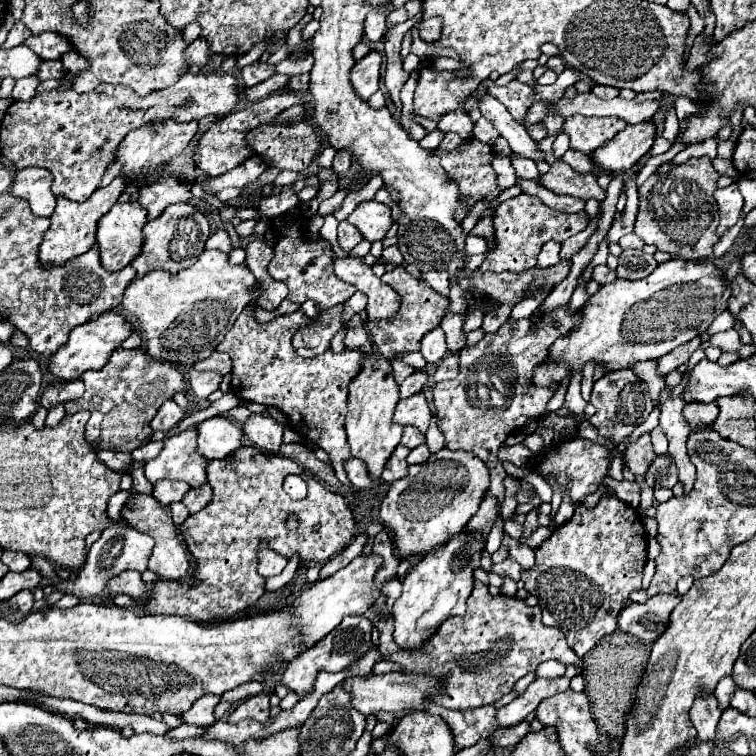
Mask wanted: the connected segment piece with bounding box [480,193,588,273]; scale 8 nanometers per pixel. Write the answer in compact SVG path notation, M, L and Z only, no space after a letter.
M518 195L514 199L508 199L504 203L498 205L496 215L494 215L494 229L496 229L496 237L498 237L498 245L494 249L494 253L486 255L486 259L480 265L482 273L502 273L502 271L510 271L510 273L522 273L526 269L532 269L536 265L536 257L542 249L542 245L546 241L550 241L552 237L572 237L576 233L580 233L582 229L586 229L586 213L562 213L562 211L554 211L546 205L540 203L538 197L534 195Z

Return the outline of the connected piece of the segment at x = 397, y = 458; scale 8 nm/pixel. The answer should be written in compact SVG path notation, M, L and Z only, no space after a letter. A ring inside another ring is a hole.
M398 445L394 449L394 455L390 455L386 467L384 467L384 473L382 473L382 481L386 483L392 483L396 479L402 479L408 475L408 463L406 463L406 455L410 453L408 447L404 445Z

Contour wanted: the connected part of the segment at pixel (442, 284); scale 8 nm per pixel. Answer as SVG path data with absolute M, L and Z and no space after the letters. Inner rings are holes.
M428 271L428 273L422 273L422 279L434 289L438 291L440 295L448 295L450 289L448 289L448 283L450 283L450 277L446 275L446 271Z

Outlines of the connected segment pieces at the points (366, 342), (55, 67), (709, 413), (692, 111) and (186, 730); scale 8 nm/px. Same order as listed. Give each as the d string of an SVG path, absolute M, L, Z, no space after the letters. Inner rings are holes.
M356 315L354 321L356 321L356 327L348 329L348 331L346 331L346 337L344 337L344 345L346 345L346 349L372 351L372 343L370 343L368 331L366 331L366 327L364 327L364 323L362 323L362 317Z
M44 61L44 63L38 67L36 77L38 77L40 81L46 81L46 79L60 79L60 77L64 77L62 61Z
M688 403L683 409L684 419L690 423L690 429L702 429L716 421L718 405L712 403Z
M676 97L676 115L680 121L680 131L686 129L686 121L698 113L698 107L694 107L692 101L684 99L684 97Z
M183 723L179 727L170 729L165 736L172 739L182 740L190 737L200 737L204 730L205 727L197 727Z

